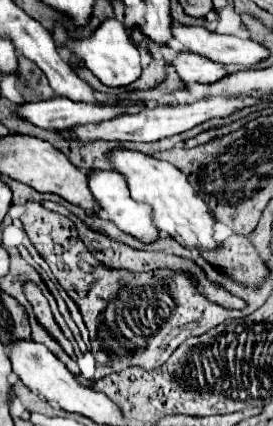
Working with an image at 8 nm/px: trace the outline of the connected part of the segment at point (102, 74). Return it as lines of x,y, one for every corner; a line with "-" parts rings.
111,18
105,20
95,34
89,40
79,40
79,42
71,42
65,28
57,26
55,28
55,40
67,44
69,50
73,50
83,62
85,66
101,80
101,84
109,86
109,88
121,88
121,86
129,86
131,82
135,82
141,76
141,62
139,62
139,50
133,48
135,44
129,44
129,38
125,34
125,28
119,20

